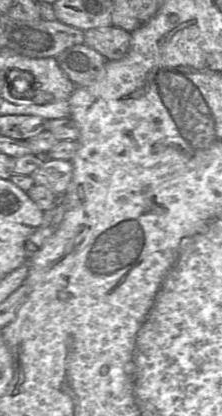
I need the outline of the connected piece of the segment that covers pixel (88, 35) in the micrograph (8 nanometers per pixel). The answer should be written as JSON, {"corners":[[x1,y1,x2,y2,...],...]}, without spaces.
{"corners":[[114,25,84,31,84,44,108,60,123,59,130,49,130,42,131,33]]}

